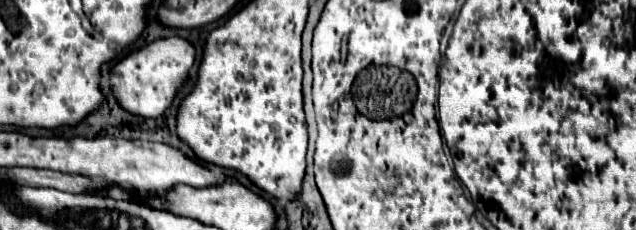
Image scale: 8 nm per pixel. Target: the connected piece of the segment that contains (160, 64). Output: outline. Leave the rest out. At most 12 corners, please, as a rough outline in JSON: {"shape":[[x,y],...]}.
{"shape":[[155,40],[109,70],[117,104],[157,118],[185,82],[195,48]]}

